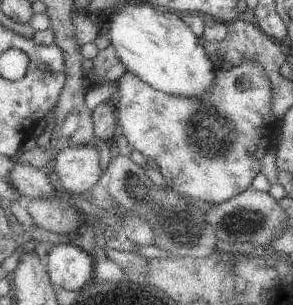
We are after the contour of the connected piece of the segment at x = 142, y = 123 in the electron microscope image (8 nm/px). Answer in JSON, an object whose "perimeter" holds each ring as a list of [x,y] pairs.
{"perimeter":[[[245,60],[243,64],[235,66],[231,69],[216,69],[217,82],[213,82],[213,86],[209,90],[205,90],[205,94],[201,98],[181,98],[181,96],[173,96],[173,94],[165,94],[155,90],[142,82],[133,72],[125,72],[116,83],[119,86],[119,93],[115,99],[116,120],[118,122],[119,133],[126,137],[126,140],[131,144],[133,150],[139,151],[143,154],[147,160],[155,160],[158,171],[161,172],[167,183],[167,187],[171,190],[175,190],[175,193],[181,194],[185,197],[192,197],[193,199],[199,199],[211,203],[223,203],[230,200],[235,196],[241,194],[252,188],[252,182],[254,178],[261,173],[261,165],[263,164],[263,158],[267,154],[267,150],[270,148],[271,139],[270,136],[274,134],[277,129],[277,121],[273,118],[273,110],[271,110],[271,98],[273,98],[273,92],[271,92],[271,84],[269,84],[269,78],[267,78],[267,72],[263,70],[263,66],[259,62],[253,62],[253,60]]]}

